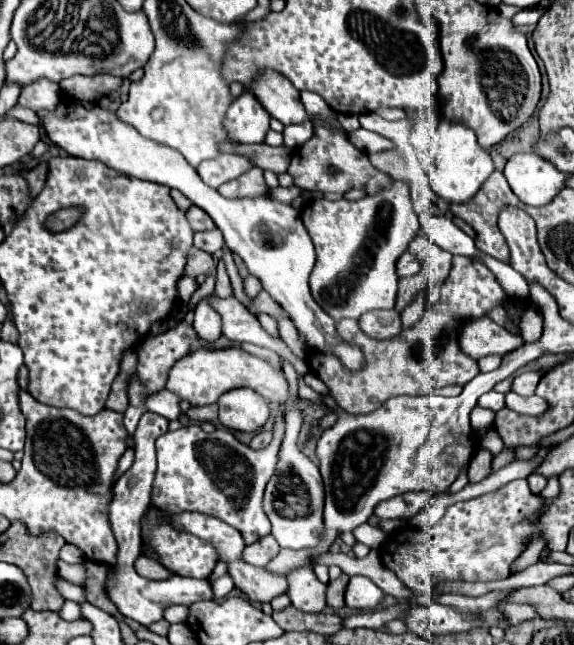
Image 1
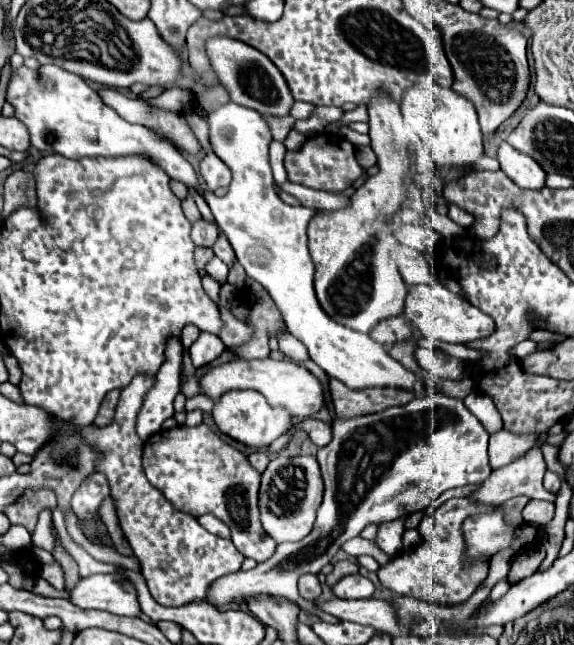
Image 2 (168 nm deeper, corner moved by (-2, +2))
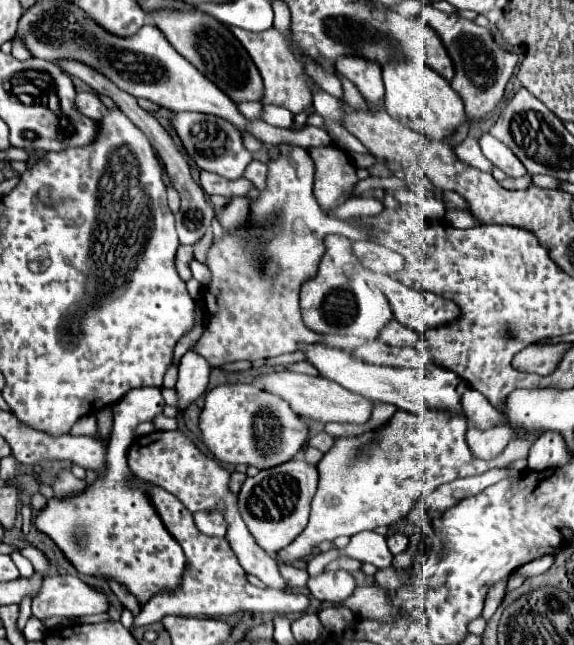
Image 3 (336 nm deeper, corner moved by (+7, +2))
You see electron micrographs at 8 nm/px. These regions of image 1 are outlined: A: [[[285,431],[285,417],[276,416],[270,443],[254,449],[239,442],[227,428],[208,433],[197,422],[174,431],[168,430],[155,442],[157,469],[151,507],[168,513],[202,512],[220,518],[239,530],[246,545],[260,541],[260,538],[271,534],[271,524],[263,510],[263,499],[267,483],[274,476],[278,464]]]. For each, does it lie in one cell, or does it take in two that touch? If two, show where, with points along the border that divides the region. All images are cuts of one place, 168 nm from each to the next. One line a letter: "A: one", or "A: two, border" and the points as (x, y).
A: one

